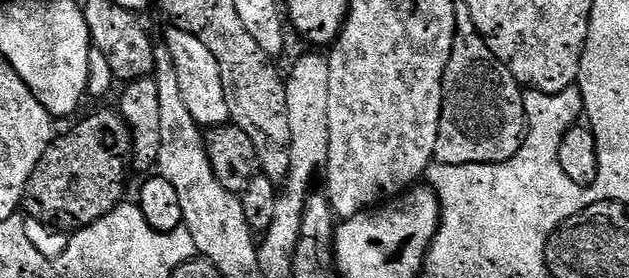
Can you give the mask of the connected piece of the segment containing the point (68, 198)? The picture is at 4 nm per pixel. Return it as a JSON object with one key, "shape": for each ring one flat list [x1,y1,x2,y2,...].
{"shape":[[99,110,81,119,68,134,60,133,52,141,45,156,41,156,37,168,33,168,33,176,29,176,25,195,25,210,37,221,48,222,51,226,64,226,67,232,74,232,92,226,124,201,123,185,127,182,127,164,129,168,132,161,132,130,127,126,125,118,112,110]]}

